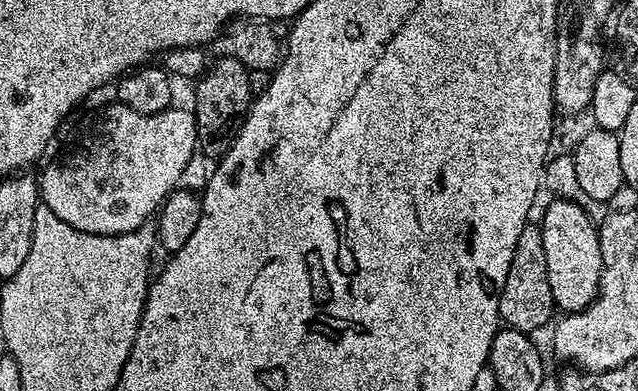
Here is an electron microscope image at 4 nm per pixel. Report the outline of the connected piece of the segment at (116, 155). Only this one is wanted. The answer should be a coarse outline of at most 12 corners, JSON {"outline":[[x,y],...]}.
{"outline":[[109,102],[43,164],[40,198],[95,235],[141,230],[196,150],[179,105]]}

